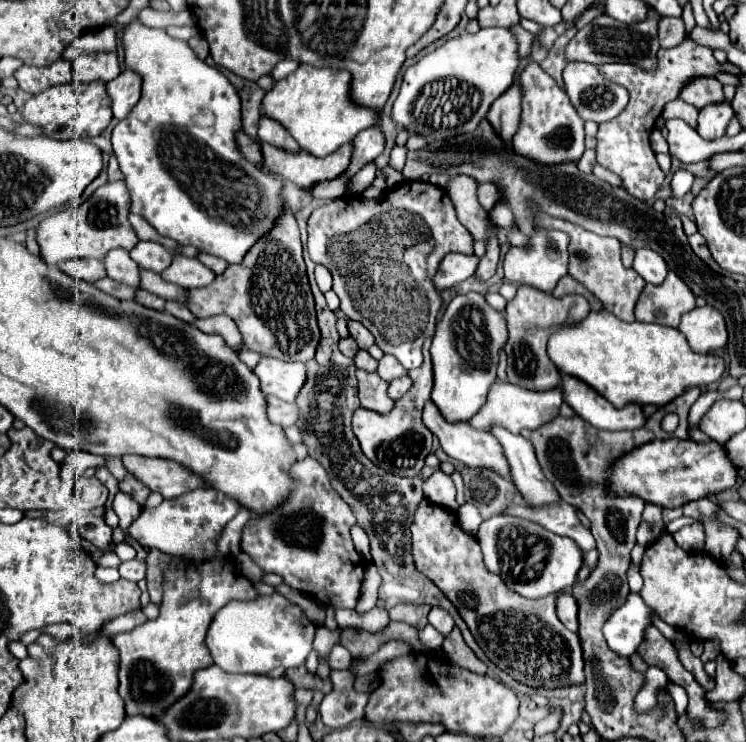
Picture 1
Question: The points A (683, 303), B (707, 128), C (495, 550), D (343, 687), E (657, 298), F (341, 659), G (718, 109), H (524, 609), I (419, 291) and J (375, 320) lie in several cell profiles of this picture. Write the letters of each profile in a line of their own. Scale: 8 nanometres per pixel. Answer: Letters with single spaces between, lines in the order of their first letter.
A E
B G
C
D
F
H
I J

